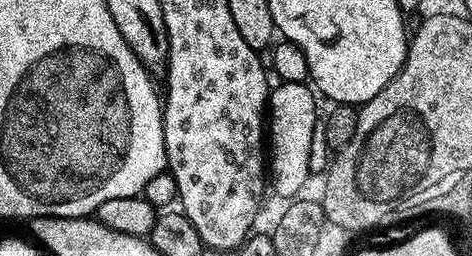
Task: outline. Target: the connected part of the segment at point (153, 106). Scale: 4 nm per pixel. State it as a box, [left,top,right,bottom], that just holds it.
[85,72,169,204]

